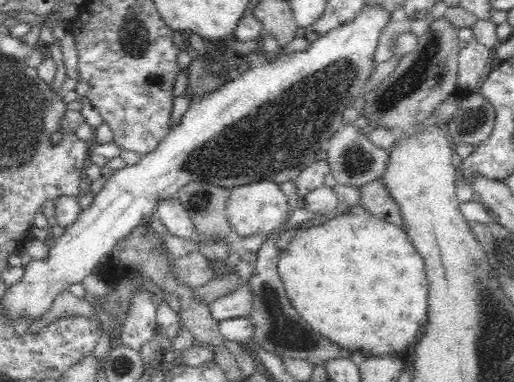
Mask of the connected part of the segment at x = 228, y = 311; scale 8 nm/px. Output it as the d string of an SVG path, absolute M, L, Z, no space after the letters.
M250 282L243 283L236 290L231 290L209 303L211 316L217 321L248 316L253 311L253 296Z

